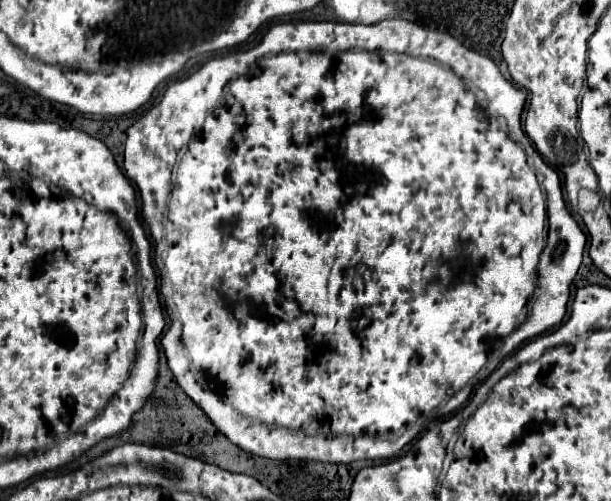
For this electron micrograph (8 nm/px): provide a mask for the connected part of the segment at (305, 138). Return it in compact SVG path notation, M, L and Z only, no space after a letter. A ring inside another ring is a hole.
M387 19L387 21L379 21L379 23L375 23L375 25L351 25L351 23L335 23L335 21L319 21L319 23L315 23L315 21L299 21L299 23L281 23L281 25L275 25L275 27L271 27L271 29L269 29L269 33L267 33L267 35L265 35L265 37L263 37L263 41L261 41L261 43L259 43L259 45L255 45L255 47L253 47L253 49L249 49L249 51L237 51L237 52L236 52L236 51L235 51L235 52L232 52L232 53L230 53L230 54L228 54L228 55L225 55L225 57L217 57L217 59L211 59L211 61L207 61L207 63L205 63L205 65L203 65L203 67L199 67L199 69L197 69L197 71L195 71L195 73L193 73L193 75L189 75L189 77L187 77L187 79L179 79L179 81L175 81L175 83L171 83L171 85L169 85L169 87L167 87L167 91L165 91L165 95L163 95L163 99L161 99L161 101L159 101L159 103L157 103L157 105L155 105L155 107L153 107L153 109L149 109L149 111L147 111L147 113L145 113L145 115L143 115L143 117L139 117L139 119L137 119L137 121L135 121L135 123L133 123L133 125L131 125L131 127L129 127L129 129L127 129L127 143L125 143L125 175L127 175L127 179L129 179L129 181L133 181L133 183L135 183L135 185L137 185L137 189L139 189L139 193L141 193L141 217L143 217L143 221L144 221L144 223L145 223L145 224L146 224L146 225L147 225L147 226L148 226L148 227L149 227L149 231L151 231L151 238L152 238L152 239L153 239L153 240L154 240L154 241L155 241L155 242L157 242L157 243L155 243L155 246L154 246L154 247L155 247L155 250L156 250L156 251L154 251L154 255L155 255L155 258L157 258L157 259L154 259L154 262L155 262L155 264L156 264L156 266L158 266L158 267L156 267L156 268L157 268L157 269L158 269L158 272L159 272L159 273L160 273L160 274L163 274L163 275L159 275L159 279L160 279L160 281L161 281L161 282L164 282L164 283L160 283L160 286L159 286L159 290L160 290L160 291L159 291L159 292L160 292L160 295L161 295L161 297L163 297L163 300L164 300L164 304L165 304L165 306L168 306L168 307L165 307L165 310L166 310L166 313L167 313L167 314L168 314L168 317L169 317L169 318L170 318L170 320L171 320L171 325L169 325L169 329L167 329L167 331L165 331L165 333L163 333L163 337L161 337L161 347L163 347L163 351L165 351L165 357L167 357L167 365L169 365L169 369L171 369L171 373L173 373L173 377L175 377L175 381L177 381L177 383L179 383L179 385L181 385L181 389L183 389L183 391L185 391L185 393L187 393L187 395L189 395L189 397L191 397L191 401L193 401L193 403L195 403L195 405L197 405L197 407L199 407L199 409L201 409L201 411L205 411L205 415L207 415L207 417L209 417L209 419L211 419L211 423L213 423L213 425L215 425L215 427L217 427L217 429L219 429L219 431L221 431L221 433L223 433L223 435L227 435L227 439L229 439L229 441L231 441L231 443L235 443L235 445L237 445L237 447L241 447L241 449L243 449L243 451L249 451L249 453L253 453L253 455L259 455L259 457L267 457L267 459L275 459L275 461L283 461L283 459L307 459L307 461L321 461L321 463L353 463L353 461L359 461L359 459L389 459L389 457L393 457L393 455L397 455L397 453L399 453L399 451L401 451L401 449L403 449L403 447L405 447L405 445L407 445L407 443L409 443L409 441L411 441L411 439L413 439L413 437L415 437L415 435L417 435L417 433L419 433L419 431L423 431L423 429L425 429L425 427L427 427L427 425L431 425L431 423L433 423L433 421L437 421L437 419L441 419L441 417L445 417L445 415L449 415L449 413L453 413L453 411L455 411L455 409L459 409L459 407L461 407L461 405L463 405L463 403L465 403L465 401L467 401L467 397L469 397L469 395L471 395L471 391L473 391L473 387L475 387L475 385L479 385L479 383L481 383L481 381L479 381L479 377L481 377L481 375L479 375L479 373L481 373L481 371L483 371L483 367L485 367L485 365L487 365L487 361L489 361L489 359L491 359L491 357L493 357L493 355L501 355L501 357L503 357L503 359L505 359L505 357L507 357L507 355L511 355L511 353L513 353L513 351L517 351L517 349L519 349L519 347L521 347L521 345L523 345L523 343L525 343L525 341L529 341L529 339L531 339L531 337L537 337L537 335L541 335L541 333L545 333L545 331L547 331L547 329L551 329L551 327L555 327L555 325L559 325L559 323L561 323L561 321L563 321L563 317L565 317L565 313L567 313L567 303L569 303L569 297L571 297L571 283L573 283L573 279L575 279L575 275L577 275L577 271L579 271L579 265L581 265L581 255L583 255L583 249L585 249L585 241L587 241L587 237L585 237L585 233L583 233L583 231L581 231L581 227L579 227L579 225L577 225L577 221L575 221L575 219L573 219L573 217L571 217L571 213L569 213L569 211L567 211L567 207L565 207L565 201L563 201L563 191L561 191L561 181L559 181L559 175L557 175L557 173L555 173L555 171L553 171L553 169L551 169L551 167L549 167L549 165L545 165L545 163L543 163L543 161L541 161L541 155L539 155L539 153L537 153L537 149L535 149L535 147L533 147L533 145L531 145L531 141L529 141L529 137L527 137L527 135L525 135L525 131L524 131L524 130L523 130L523 128L522 128L522 125L521 125L521 113L523 113L523 107L525 107L525 99L527 99L527 95L525 95L525 93L523 93L523 91L521 91L521 89L517 89L517 87L513 87L513 85L511 85L511 83L509 83L509 81L507 81L507 79L505 79L505 77L503 77L503 75L501 75L501 73L499 73L499 67L497 67L497 65L495 65L495 63L493 63L493 61L491 61L491 59L489 59L489 57L485 57L485 55L481 55L481 53L477 53L477 51L473 51L473 49L467 49L467 47L465 47L465 45L461 45L461 43L459 43L459 41L457 41L457 39L455 39L455 37L451 37L451 35L449 35L449 33L441 33L441 31L431 31L431 29L425 29L425 27L421 27L421 25L415 25L415 23L411 23L411 21L403 21L403 19ZM237 101L239 101L239 107L241 107L241 111L233 111L233 103L237 103ZM535 285L539 285L539 291L541 291L541 295L539 295L539 297L537 297L537 299L535 299L535 303L533 303L533 309L531 309L531 315L529 315L529 317L527 317L527 312L528 312L528 311L529 311L529 303L530 303L530 301L531 301L531 299L532 299L532 296L533 296L533 289L535 289ZM197 381L217 381L217 393L209 393L209 389L201 389L201 385L197 385Z

